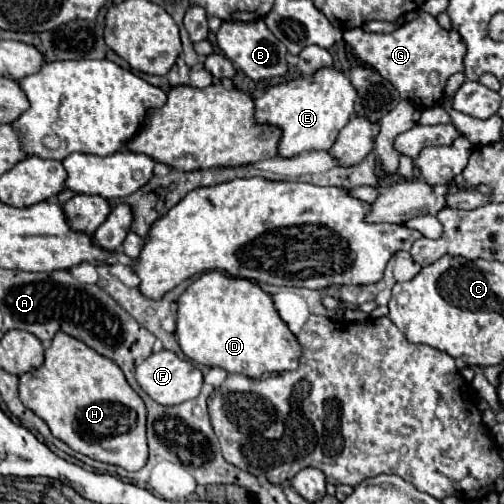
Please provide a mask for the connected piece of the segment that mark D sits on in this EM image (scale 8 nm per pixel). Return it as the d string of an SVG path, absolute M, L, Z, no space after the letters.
M207 271L177 299L175 337L187 359L259 379L265 371L297 369L301 345L273 307L273 299L249 279Z

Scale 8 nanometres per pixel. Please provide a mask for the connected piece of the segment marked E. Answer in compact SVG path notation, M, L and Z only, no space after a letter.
M325 67L313 77L299 77L265 91L263 97L255 101L255 123L281 129L281 139L277 145L279 157L287 159L305 151L329 151L339 131L353 115L355 97L357 93L347 75L333 67Z

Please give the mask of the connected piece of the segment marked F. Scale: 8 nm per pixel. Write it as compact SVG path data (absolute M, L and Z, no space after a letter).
M161 351L161 353L153 353L149 359L145 359L135 373L135 379L139 383L139 387L159 405L179 405L183 401L195 399L201 391L203 385L203 375L201 371L187 359L179 359L175 353L171 351Z

